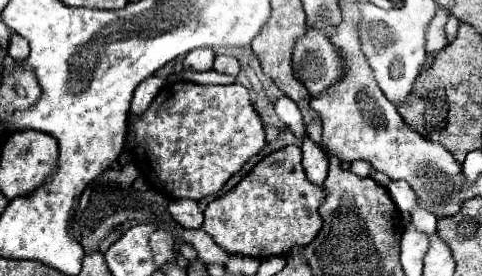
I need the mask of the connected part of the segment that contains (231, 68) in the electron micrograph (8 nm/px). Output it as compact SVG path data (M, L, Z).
M217 55L215 57L215 65L213 65L215 71L219 73L227 73L227 75L237 75L241 71L241 65L235 57L229 57L229 55Z

